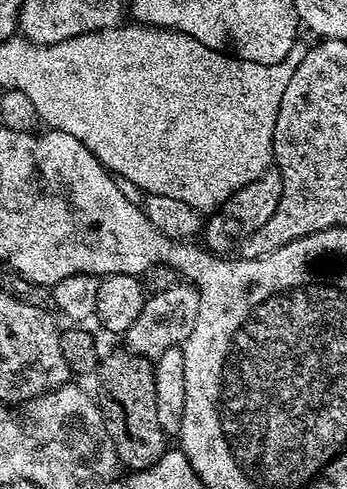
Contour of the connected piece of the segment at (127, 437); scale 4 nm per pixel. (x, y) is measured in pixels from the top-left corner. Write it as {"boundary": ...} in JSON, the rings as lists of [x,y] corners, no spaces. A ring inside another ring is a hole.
{"boundary":[[[119,349],[113,355],[106,354],[99,364],[100,395],[98,402],[104,413],[104,424],[114,441],[116,457],[121,468],[129,472],[142,471],[154,465],[166,450],[166,436],[157,418],[155,397],[155,373],[153,364],[141,355],[129,355]]]}

